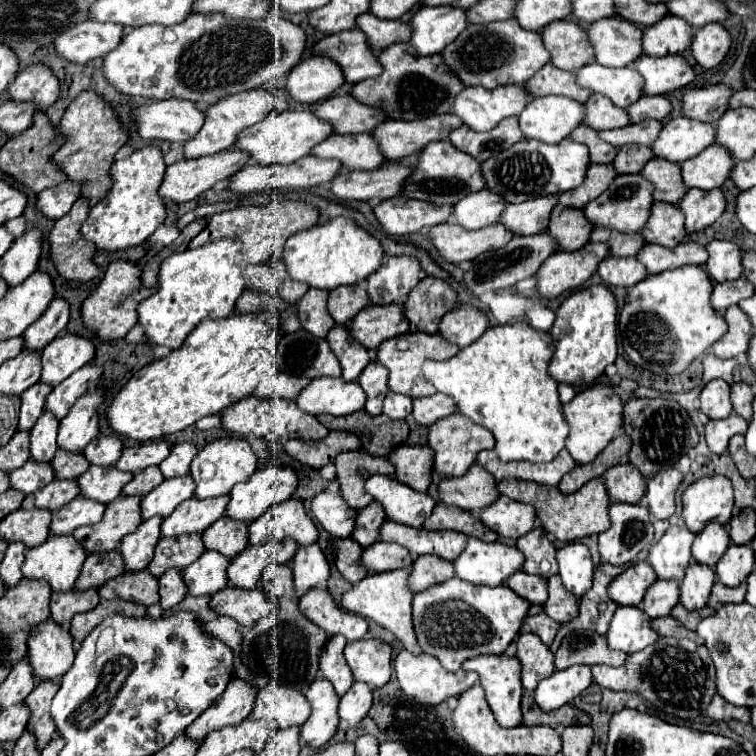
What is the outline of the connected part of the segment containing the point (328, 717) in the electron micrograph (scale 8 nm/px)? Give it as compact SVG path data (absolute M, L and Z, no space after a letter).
M315 679L305 695L313 711L311 717L301 725L301 739L305 745L323 747L339 725L339 695L327 679Z

